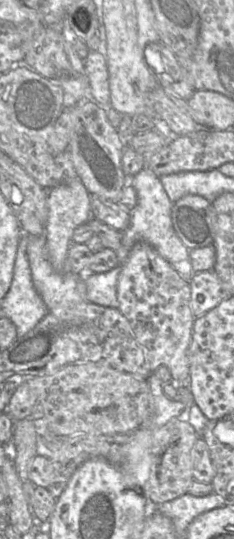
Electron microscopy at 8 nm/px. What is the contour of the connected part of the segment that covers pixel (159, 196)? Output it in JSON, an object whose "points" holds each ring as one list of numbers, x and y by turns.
{"points":[[142,169,129,178,129,185,137,193,137,205,130,211,130,224,123,231,121,246,116,250,119,264,122,264,129,255,130,249,137,243,143,242,154,248,165,259,180,277,188,283,195,274,189,257,190,249,187,248,177,236,171,221,170,201,160,177,149,169]]}

